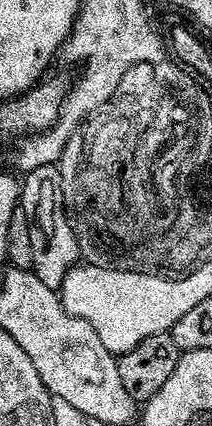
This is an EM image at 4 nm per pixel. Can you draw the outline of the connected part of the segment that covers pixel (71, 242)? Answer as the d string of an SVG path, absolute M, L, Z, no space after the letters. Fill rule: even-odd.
M56 165L40 166L28 171L20 179L21 201L19 208L27 216L31 228L31 273L39 276L47 288L60 291L63 280L71 267L78 265L77 233L65 213L65 201L61 199L61 172Z

